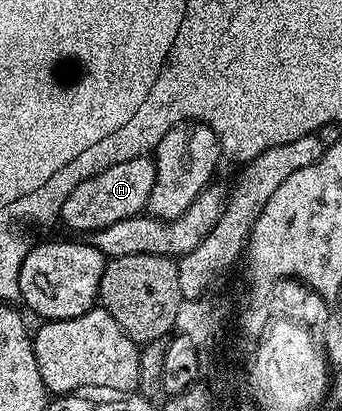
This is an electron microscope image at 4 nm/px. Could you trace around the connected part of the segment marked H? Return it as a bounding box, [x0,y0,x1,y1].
[58,157,156,232]

